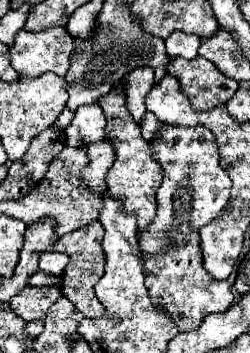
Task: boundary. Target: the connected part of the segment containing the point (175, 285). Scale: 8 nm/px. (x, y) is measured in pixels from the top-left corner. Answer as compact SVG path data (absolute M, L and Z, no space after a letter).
M162 124L162 128L156 132L154 140L150 142L152 158L162 166L162 184L156 192L156 216L148 224L146 230L138 232L138 250L142 252L144 262L144 284L148 288L152 304L166 312L180 332L196 330L202 320L208 314L224 312L232 306L234 296L230 292L228 282L214 280L202 266L202 254L200 254L200 228L220 216L224 206L230 198L230 178L220 166L218 158L218 144L214 140L214 134L206 126L172 126Z

